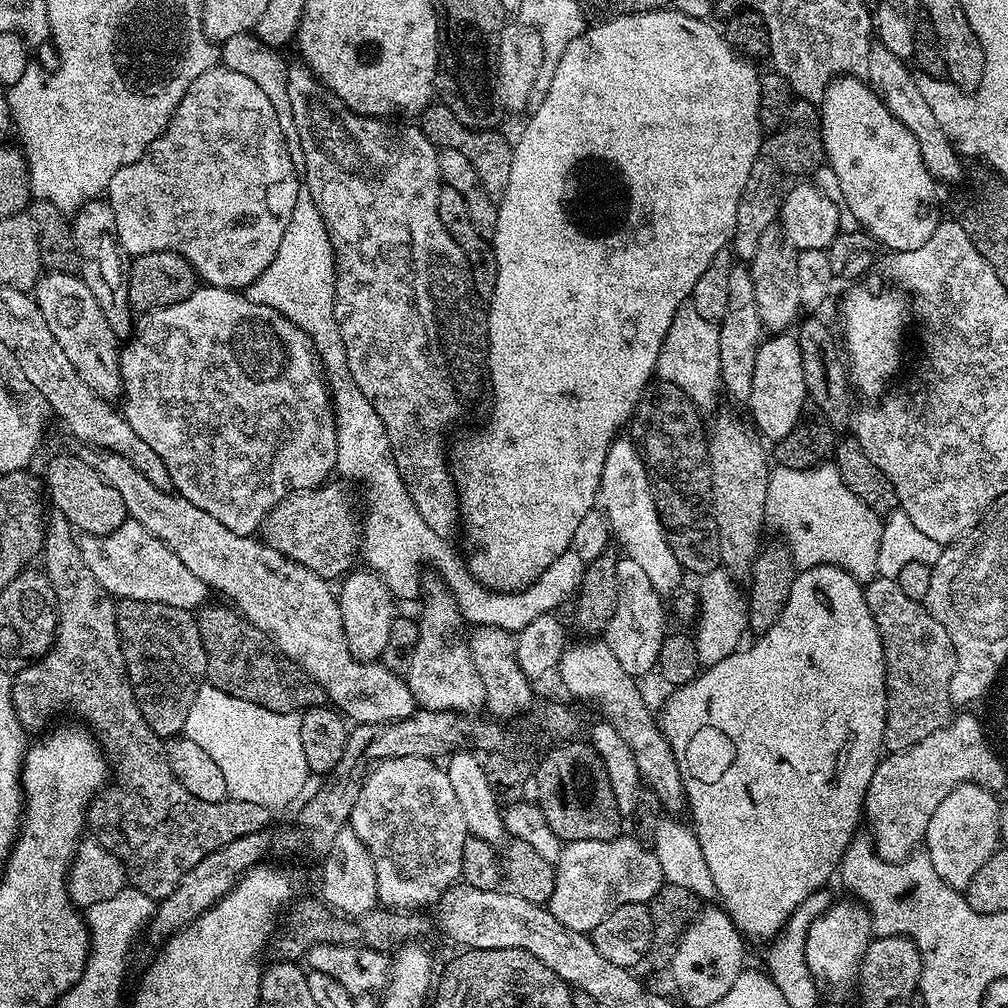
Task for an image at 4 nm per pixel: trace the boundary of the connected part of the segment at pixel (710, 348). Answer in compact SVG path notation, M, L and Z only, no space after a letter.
M685 304L675 312L674 322L663 340L663 350L659 352L656 363L657 377L678 386L699 409L712 407L716 402L716 394L721 389L721 362L719 361L719 325L710 319L702 318L690 304Z

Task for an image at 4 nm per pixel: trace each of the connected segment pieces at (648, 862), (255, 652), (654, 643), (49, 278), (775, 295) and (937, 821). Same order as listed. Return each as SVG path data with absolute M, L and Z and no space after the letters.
M621 834L602 842L567 841L554 862L554 890L546 903L548 912L554 914L562 926L591 934L598 922L618 910L618 906L647 904L652 900L666 881L653 849L643 848L641 841L636 840Z
M208 602L195 613L196 625L202 634L206 650L207 683L234 698L254 702L275 712L299 712L305 708L318 708L325 703L322 686L310 678L289 656L278 651L272 639L245 620L235 607L227 603Z
M627 558L617 559L618 570L618 606L616 616L612 620L612 627L606 636L606 643L618 658L622 670L626 674L643 678L649 671L655 669L658 650L662 646L666 635L664 628L664 604L661 593L650 586L650 577L638 566L638 562Z
M45 271L36 282L34 299L38 310L42 310L42 318L46 318L46 326L50 326L50 334L54 334L66 358L70 358L74 370L78 370L78 378L82 378L82 382L86 382L86 386L90 386L90 390L94 390L103 400L115 401L115 396L117 399L122 392L122 344L110 322L106 322L106 314L102 314L98 298L90 294L90 286L86 286L86 282L76 274Z
M773 226L763 232L762 239L758 241L758 251L750 261L750 271L754 278L754 299L758 302L758 318L762 318L765 333L787 333L801 315L796 254L797 249L785 240L784 233L779 227Z
M960 784L953 792L946 794L942 802L938 802L922 844L942 882L951 888L966 890L974 874L978 874L978 870L982 870L996 849L1001 847L998 826L1000 805L997 793L977 784Z

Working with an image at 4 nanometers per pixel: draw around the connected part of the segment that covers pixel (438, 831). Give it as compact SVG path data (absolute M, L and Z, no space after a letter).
M402 756L400 758L390 758L381 760L372 772L366 778L362 786L362 794L358 794L358 802L354 802L352 819L350 826L354 834L368 848L370 858L374 862L374 874L376 875L376 898L384 908L388 910L416 910L419 904L435 901L440 893L451 888L453 884L461 879L460 871L462 870L462 846L466 838L470 835L466 826L466 817L462 814L462 806L458 803L458 797L455 796L454 790L450 786L450 778L447 771L437 761L418 758L417 756Z

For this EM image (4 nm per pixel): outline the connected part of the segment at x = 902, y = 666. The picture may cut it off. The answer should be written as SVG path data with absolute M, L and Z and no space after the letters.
M877 575L864 584L866 606L870 606L870 614L874 614L874 622L878 626L878 634L882 640L884 665L886 666L886 686L888 687L888 713L886 714L886 730L884 731L884 748L888 752L901 752L929 737L936 730L942 730L953 719L954 705L950 698L950 684L956 673L956 648L946 629L931 616L927 607L914 598L906 598L898 587L898 582L890 576Z

